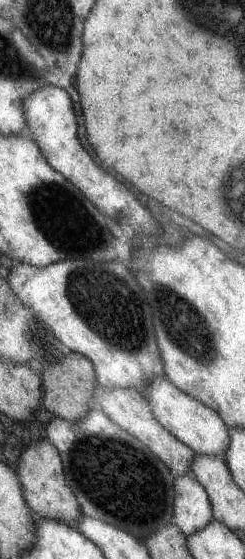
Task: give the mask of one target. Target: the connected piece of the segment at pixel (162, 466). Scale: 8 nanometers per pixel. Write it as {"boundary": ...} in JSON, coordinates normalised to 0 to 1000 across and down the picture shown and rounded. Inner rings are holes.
{"boundary":[[[384,728],[343,753],[278,753],[224,744],[188,760],[192,782],[237,800],[273,844],[278,864],[322,893],[335,916],[457,943],[551,959],[559,966],[604,964],[624,950],[702,936],[710,927],[714,853],[694,837],[576,787],[457,757],[441,744]]]}

